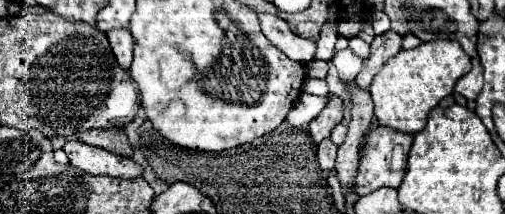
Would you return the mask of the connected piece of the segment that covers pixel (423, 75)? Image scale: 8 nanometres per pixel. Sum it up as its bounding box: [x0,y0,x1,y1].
[369,41,471,135]

